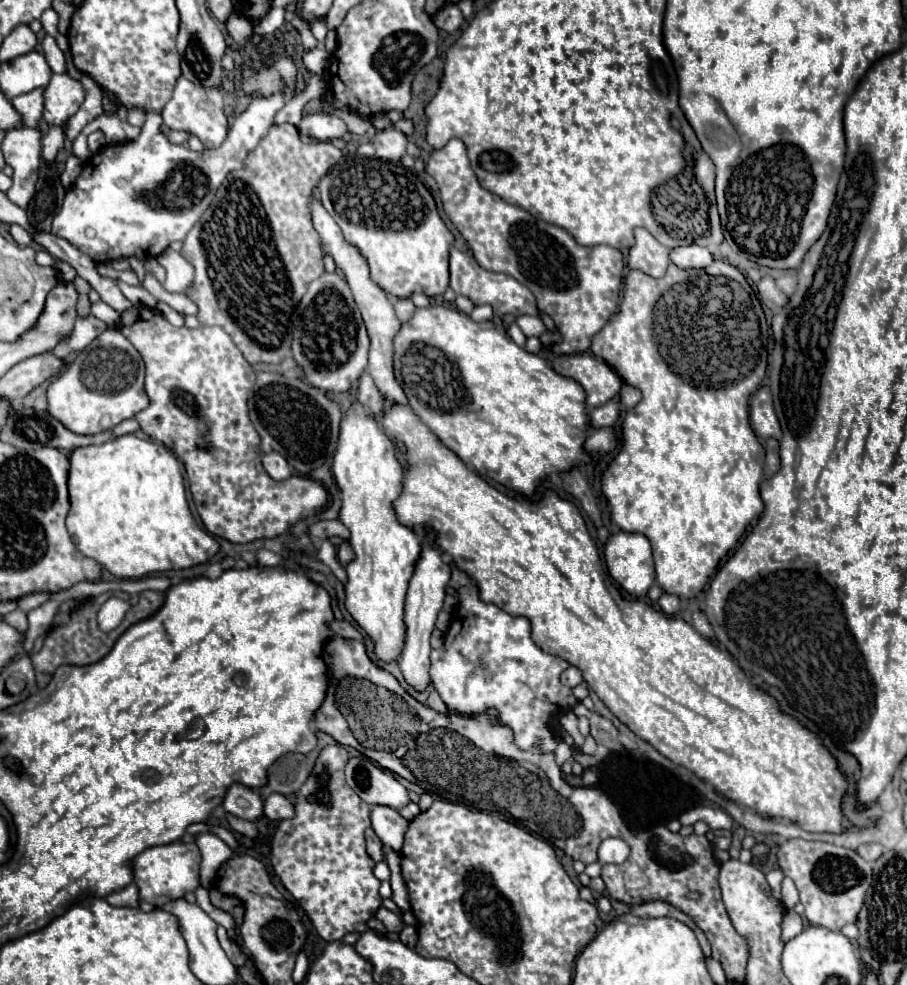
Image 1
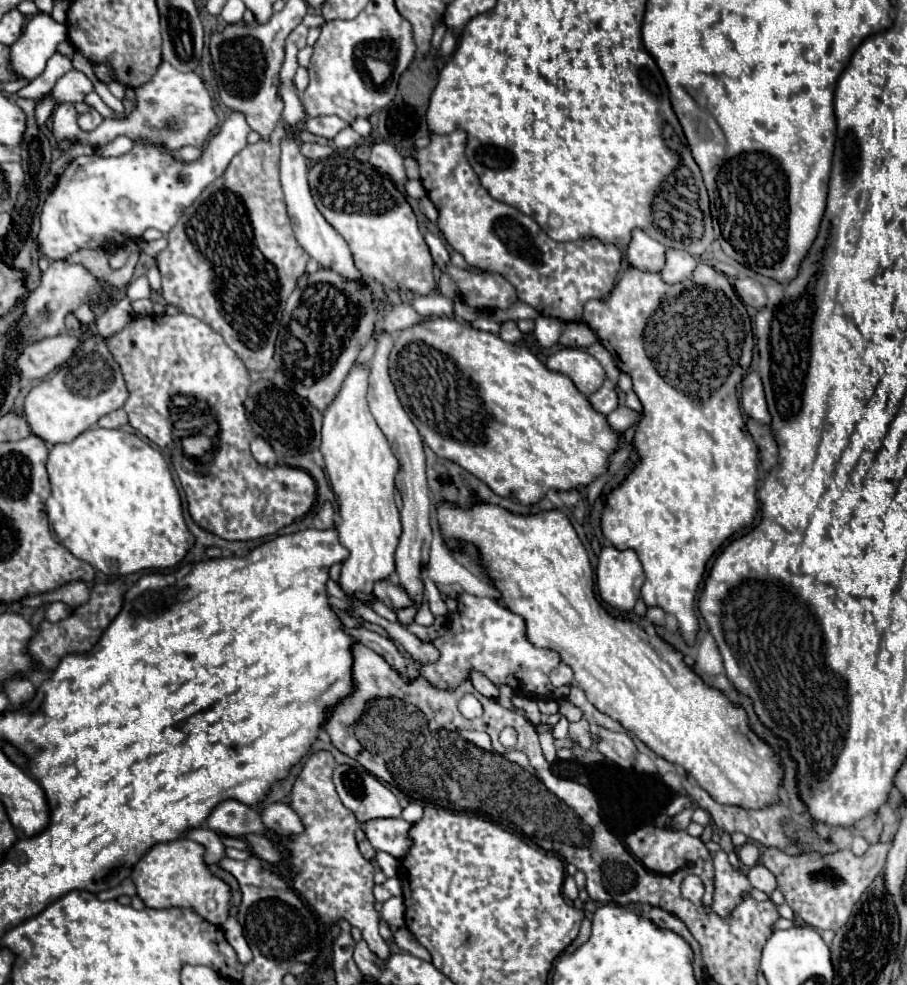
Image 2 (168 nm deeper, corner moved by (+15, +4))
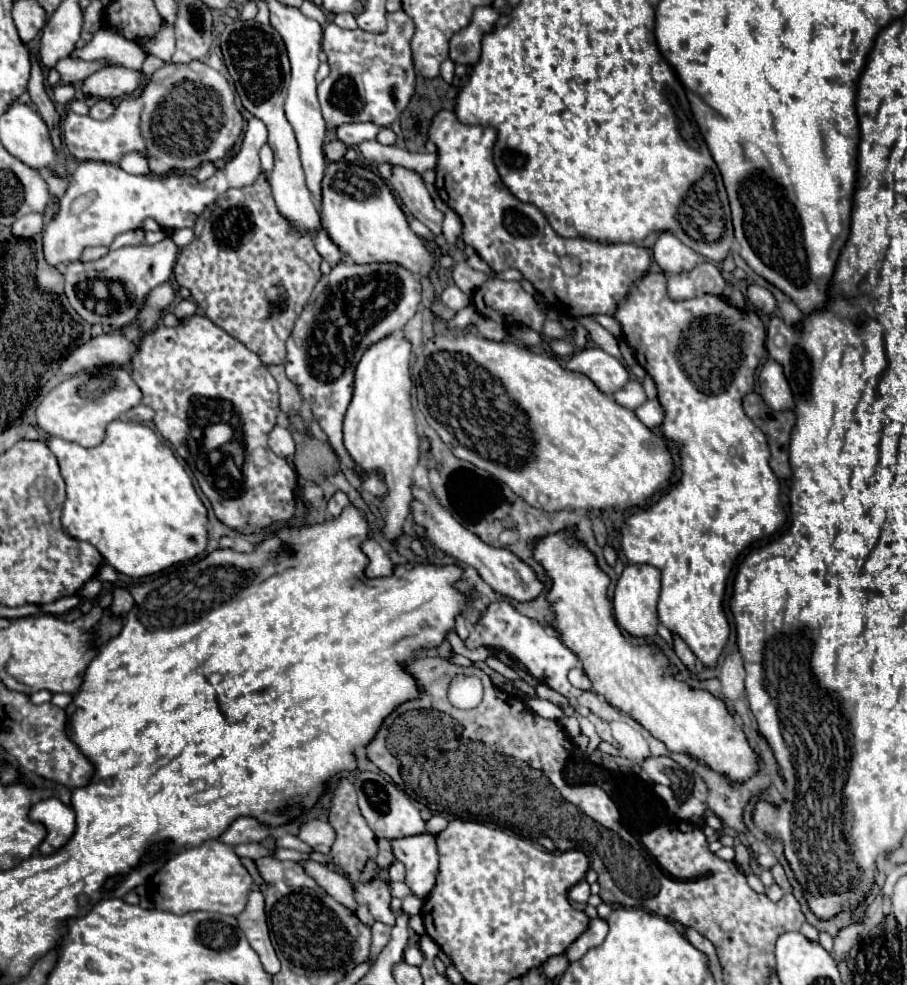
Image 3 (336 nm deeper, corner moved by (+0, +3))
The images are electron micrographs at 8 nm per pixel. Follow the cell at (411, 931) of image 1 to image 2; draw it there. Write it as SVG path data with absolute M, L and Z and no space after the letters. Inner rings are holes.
M405 927L395 931L395 943L397 943L403 951L407 951L407 953L419 957L419 959L423 959L423 961L431 961L429 951L427 951L423 945L419 945L419 943L415 941L415 937L413 937Z

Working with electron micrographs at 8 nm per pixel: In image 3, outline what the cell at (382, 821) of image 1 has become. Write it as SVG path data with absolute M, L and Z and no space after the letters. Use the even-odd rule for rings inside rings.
M422 832L420 836L406 836L392 840L396 860L406 866L406 884L420 900L428 896L436 882L438 872L438 848L432 834Z

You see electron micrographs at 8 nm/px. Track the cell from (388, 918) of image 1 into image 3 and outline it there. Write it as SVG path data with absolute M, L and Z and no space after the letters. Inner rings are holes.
M408 946L406 950L404 950L404 960L408 962L408 964L412 964L412 966L420 966L422 964L422 952L420 952L420 948L418 946Z

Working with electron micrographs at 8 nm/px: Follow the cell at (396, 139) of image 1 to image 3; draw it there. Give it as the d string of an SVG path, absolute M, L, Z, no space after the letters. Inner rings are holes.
M392 166L392 176L388 186L402 198L404 206L424 222L436 236L442 234L444 214L434 208L434 202L426 190L426 184L418 172L412 172L404 166Z

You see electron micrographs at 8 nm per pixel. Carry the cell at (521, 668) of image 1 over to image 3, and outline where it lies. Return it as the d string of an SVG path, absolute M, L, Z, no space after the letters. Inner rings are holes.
M494 600L488 610L484 612L482 620L478 624L474 624L474 630L470 632L470 636L466 638L466 648L474 650L478 646L490 646L496 650L506 650L512 656L516 656L516 660L526 666L526 670L542 682L548 682L550 688L554 688L556 692L564 694L566 698L570 698L572 704L576 704L578 696L582 694L578 688L574 688L566 674L570 668L578 666L578 656L574 652L570 652L554 632L548 632L538 620L528 618L524 614L520 614L508 600Z

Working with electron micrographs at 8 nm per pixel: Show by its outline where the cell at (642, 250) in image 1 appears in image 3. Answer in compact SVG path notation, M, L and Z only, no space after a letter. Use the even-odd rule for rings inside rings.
M662 232L656 240L656 244L652 246L652 256L656 260L656 264L666 272L666 274L674 274L674 272L686 272L692 270L698 262L700 256L688 248L686 244L682 244L676 236L672 236L670 232Z

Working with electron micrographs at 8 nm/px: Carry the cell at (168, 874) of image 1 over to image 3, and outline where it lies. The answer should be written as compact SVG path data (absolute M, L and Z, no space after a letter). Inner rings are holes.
M206 840L202 846L184 850L168 860L148 882L150 898L158 910L172 914L186 914L192 910L220 912L224 916L238 916L252 890L252 878L234 854L234 848L220 840Z

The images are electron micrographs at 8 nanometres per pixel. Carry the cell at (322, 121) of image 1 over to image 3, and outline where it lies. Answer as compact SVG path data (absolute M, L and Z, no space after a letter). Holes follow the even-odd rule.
M372 122L366 124L342 124L336 128L338 140L342 140L346 146L356 146L362 140L374 140L378 134L378 126Z

